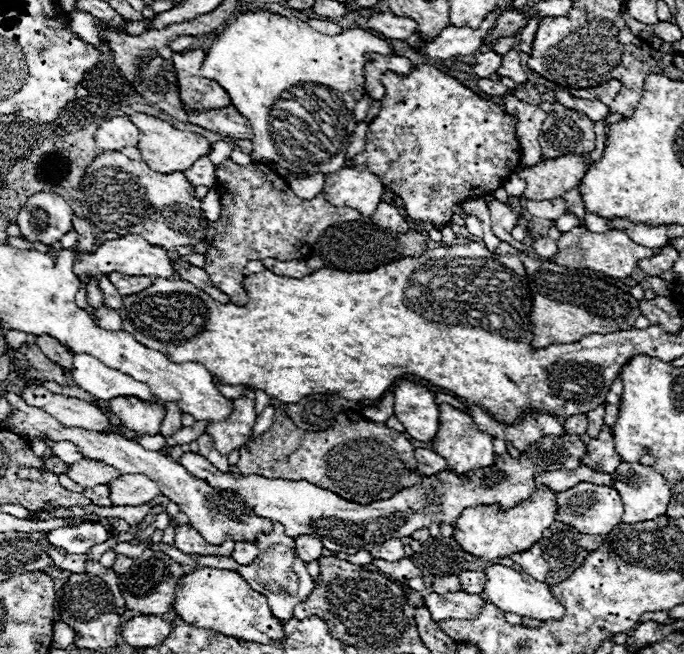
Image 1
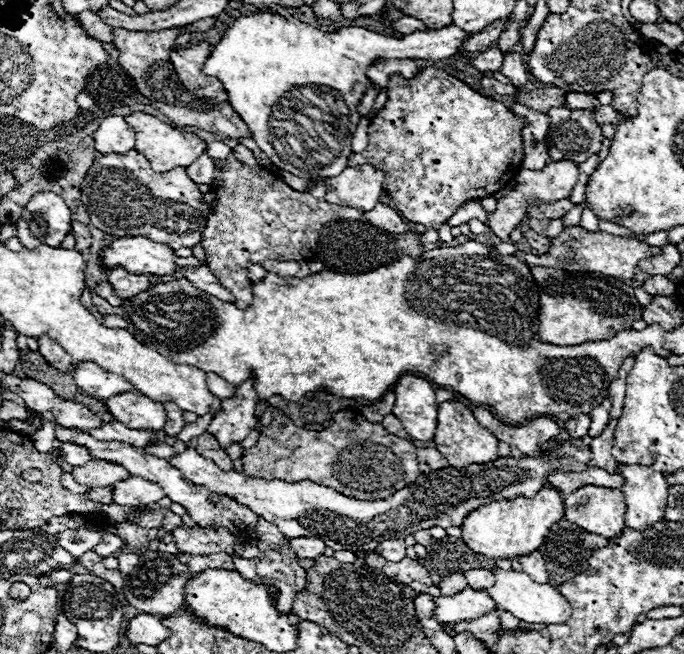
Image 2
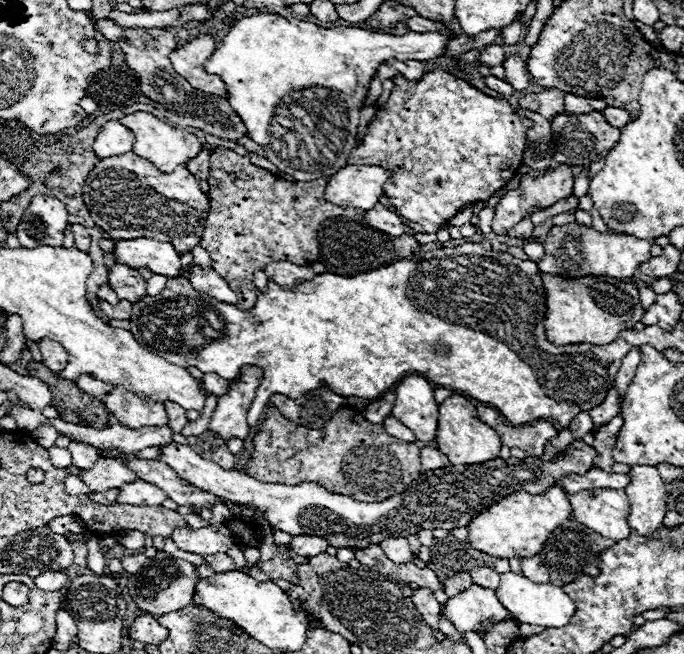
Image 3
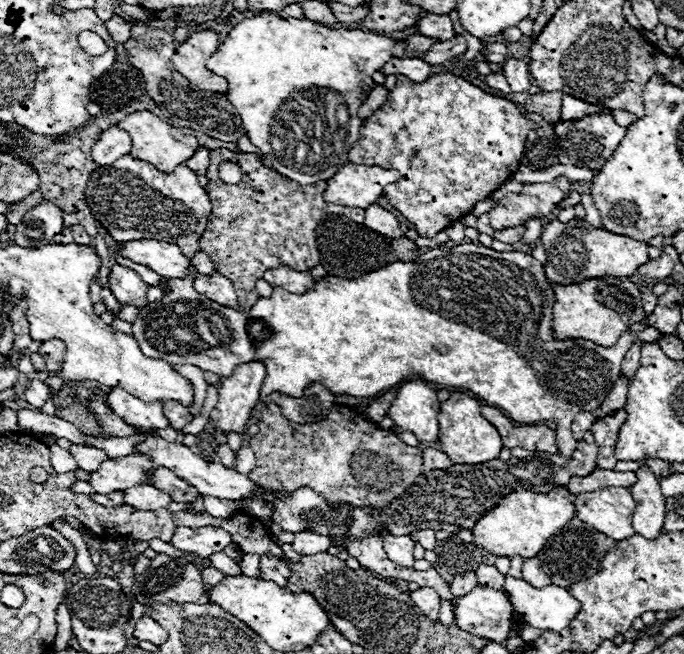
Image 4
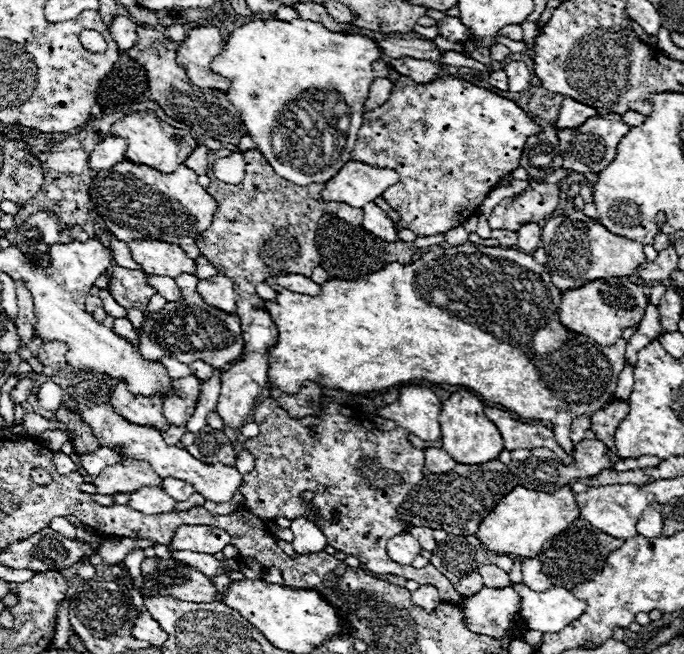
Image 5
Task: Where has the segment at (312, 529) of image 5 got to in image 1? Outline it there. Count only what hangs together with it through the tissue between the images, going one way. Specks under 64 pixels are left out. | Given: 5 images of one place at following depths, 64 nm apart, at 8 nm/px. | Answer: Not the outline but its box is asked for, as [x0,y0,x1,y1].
[294,536,324,562]

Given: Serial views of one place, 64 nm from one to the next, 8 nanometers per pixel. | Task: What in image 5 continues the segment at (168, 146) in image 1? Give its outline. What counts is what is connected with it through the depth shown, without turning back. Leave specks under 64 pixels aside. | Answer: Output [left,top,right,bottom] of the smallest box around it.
[112,110,196,174]

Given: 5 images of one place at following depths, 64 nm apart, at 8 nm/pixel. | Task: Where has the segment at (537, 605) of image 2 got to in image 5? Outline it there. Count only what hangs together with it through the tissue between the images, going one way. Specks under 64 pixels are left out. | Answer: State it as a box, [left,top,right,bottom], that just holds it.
[512,584,586,632]

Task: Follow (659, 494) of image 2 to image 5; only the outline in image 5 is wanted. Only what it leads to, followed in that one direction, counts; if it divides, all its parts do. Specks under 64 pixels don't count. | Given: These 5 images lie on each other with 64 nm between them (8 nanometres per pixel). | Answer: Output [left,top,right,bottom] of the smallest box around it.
[638,504,662,538]

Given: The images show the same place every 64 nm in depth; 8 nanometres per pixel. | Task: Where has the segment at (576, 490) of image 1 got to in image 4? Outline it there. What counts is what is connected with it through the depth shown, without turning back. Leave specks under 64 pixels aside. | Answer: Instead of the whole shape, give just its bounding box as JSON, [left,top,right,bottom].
[574,486,636,540]

